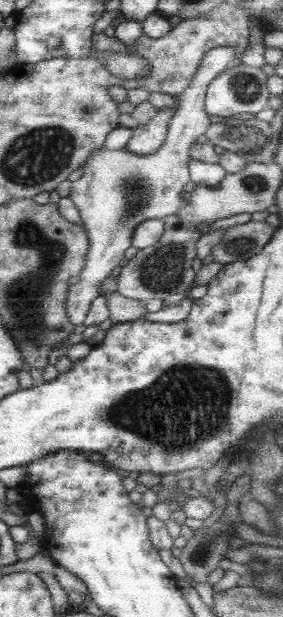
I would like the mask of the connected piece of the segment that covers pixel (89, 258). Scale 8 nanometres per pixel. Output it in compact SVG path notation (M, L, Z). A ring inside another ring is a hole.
M215 47L204 54L190 83L176 96L175 110L167 121L166 137L156 151L150 155L136 155L126 151L126 148L92 150L81 166L80 177L70 183L71 191L67 197L76 207L81 228L88 240L78 282L70 284L65 295L65 314L72 325L83 322L91 301L99 296L101 283L121 266L134 228L148 219L172 215L182 207L190 185L189 147L211 124L203 110L207 85L229 67L233 59L231 47Z

